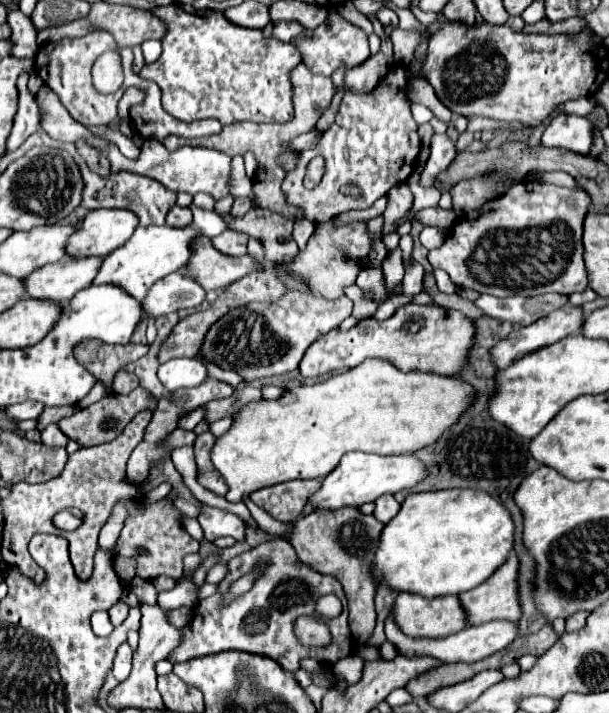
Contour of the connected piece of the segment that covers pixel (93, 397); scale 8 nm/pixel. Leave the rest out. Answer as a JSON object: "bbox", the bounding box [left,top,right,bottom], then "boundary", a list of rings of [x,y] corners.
{"bbox":[78,383,106,409],"boundary":[[[96,383],[96,385],[92,387],[92,391],[90,391],[90,393],[88,393],[80,403],[78,403],[78,407],[80,407],[80,409],[82,409],[82,407],[90,407],[92,403],[100,401],[104,395],[106,395],[106,389],[104,389],[100,383]]]}

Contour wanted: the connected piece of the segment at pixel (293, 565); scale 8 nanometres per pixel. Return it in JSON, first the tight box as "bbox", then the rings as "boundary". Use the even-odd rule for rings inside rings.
{"bbox":[168,539,352,671],"boundary":[[[284,539],[268,541],[264,545],[254,547],[252,551],[246,551],[232,561],[228,561],[228,573],[226,577],[218,583],[218,591],[202,599],[196,605],[196,613],[188,625],[180,629],[180,645],[168,653],[170,663],[182,663],[194,657],[202,657],[208,653],[218,653],[224,649],[242,649],[242,651],[252,651],[252,653],[262,653],[278,661],[286,671],[298,671],[298,663],[304,657],[312,657],[320,663],[336,663],[342,657],[352,653],[352,637],[348,629],[348,606],[344,597],[342,585],[338,579],[330,575],[322,575],[312,571],[308,565],[302,565],[296,559],[296,553],[292,545]],[[260,561],[268,561],[268,567],[264,569],[264,575],[254,581],[252,589],[240,595],[232,605],[224,607],[222,611],[218,609],[220,593],[224,593],[234,579],[240,579],[242,575],[250,573]],[[324,593],[336,593],[342,601],[343,610],[340,617],[336,619],[326,619],[326,627],[330,629],[332,643],[328,647],[306,647],[298,641],[294,633],[294,621],[300,615],[314,615],[314,603],[320,595]]]}

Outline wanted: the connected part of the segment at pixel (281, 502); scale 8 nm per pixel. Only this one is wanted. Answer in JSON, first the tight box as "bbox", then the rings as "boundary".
{"bbox":[250,479,318,521],"boundary":[[[318,479],[286,481],[258,489],[250,495],[250,499],[278,521],[294,521],[302,513],[306,497],[314,493],[314,489],[318,489]]]}

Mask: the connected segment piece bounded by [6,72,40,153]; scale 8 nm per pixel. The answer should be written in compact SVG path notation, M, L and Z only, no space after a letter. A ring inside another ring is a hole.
M23 72L17 80L17 87L20 89L20 105L18 105L18 113L14 117L12 133L6 141L6 153L16 151L26 141L26 137L30 137L34 131L40 129L38 105L34 101L34 95L28 93L26 83L28 83L28 73Z

